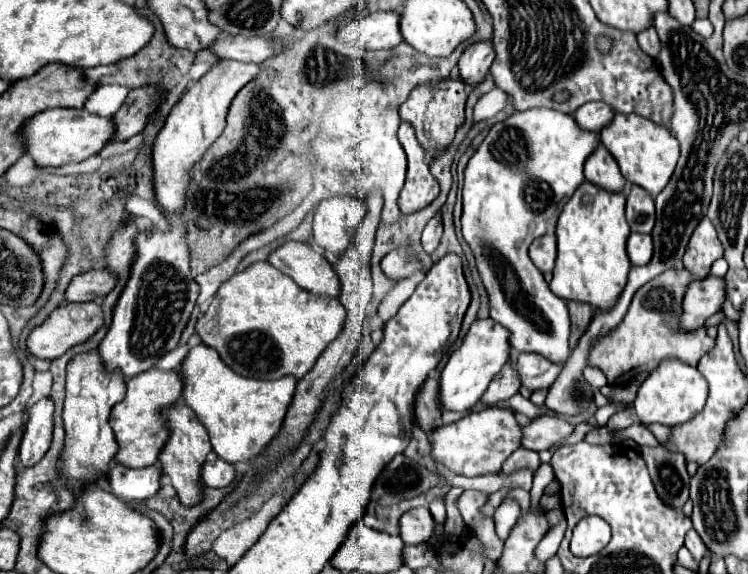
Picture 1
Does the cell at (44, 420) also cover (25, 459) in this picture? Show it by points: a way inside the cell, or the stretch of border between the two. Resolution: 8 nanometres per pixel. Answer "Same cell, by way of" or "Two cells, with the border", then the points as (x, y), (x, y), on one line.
Same cell, by way of (32, 432), (26, 453)

